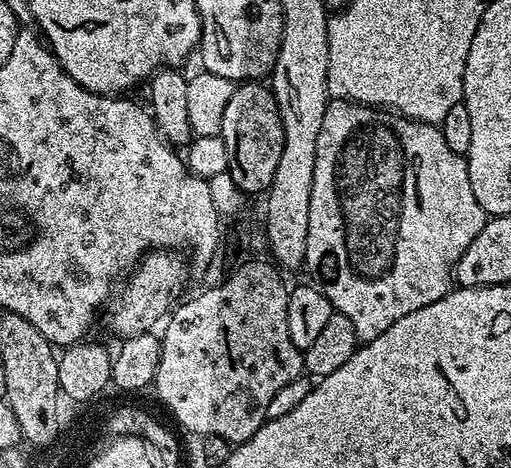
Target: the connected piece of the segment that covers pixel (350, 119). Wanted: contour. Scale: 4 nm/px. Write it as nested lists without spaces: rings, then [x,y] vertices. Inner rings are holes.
[[[332,99],[329,102],[322,133],[318,133],[318,149],[314,161],[314,181],[312,182],[312,200],[310,201],[310,225],[306,237],[307,262],[312,263],[312,275],[315,286],[330,301],[333,312],[345,314],[354,325],[357,340],[367,341],[386,333],[398,317],[406,317],[406,313],[414,313],[414,309],[422,309],[426,305],[434,305],[442,297],[446,297],[454,283],[456,262],[470,249],[470,241],[482,233],[486,216],[482,205],[478,205],[478,197],[474,197],[474,189],[470,185],[468,160],[465,156],[454,153],[450,145],[446,145],[446,137],[442,137],[439,126],[435,123],[417,123],[415,119],[406,119],[399,113],[388,109],[369,107],[367,103],[354,103],[347,99]]]

